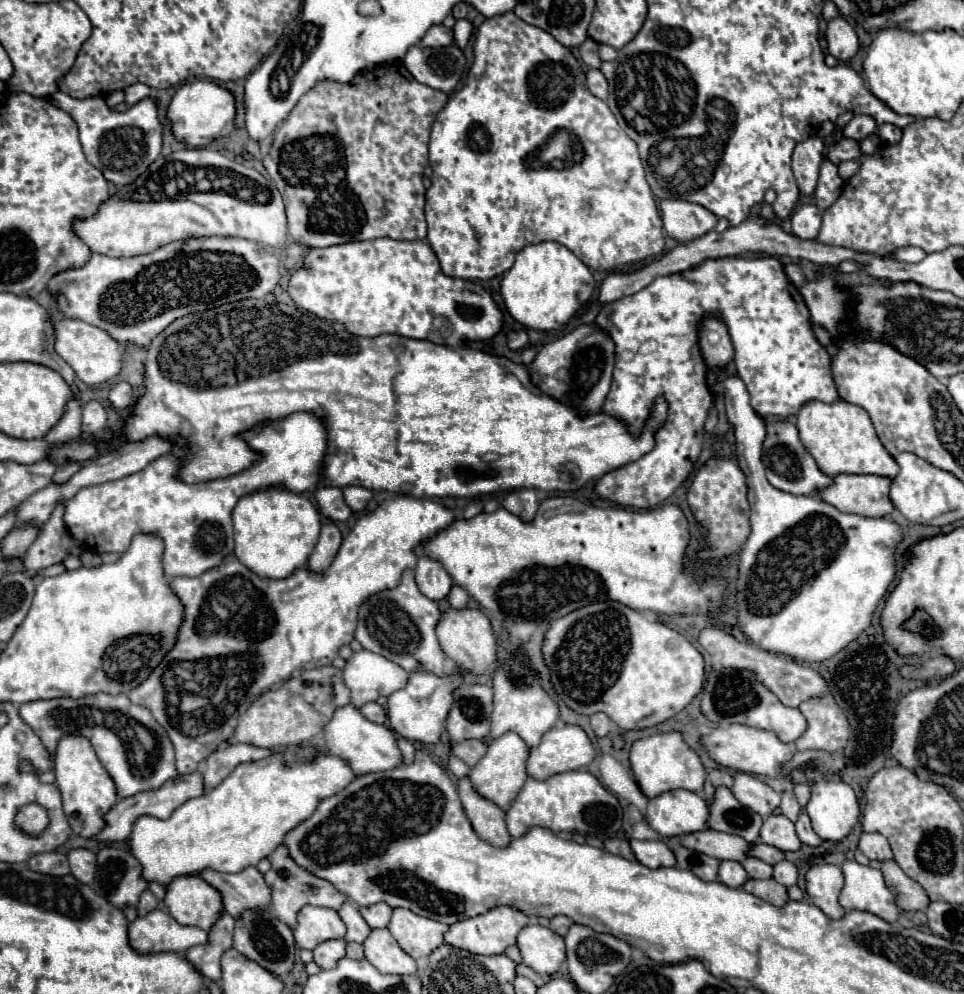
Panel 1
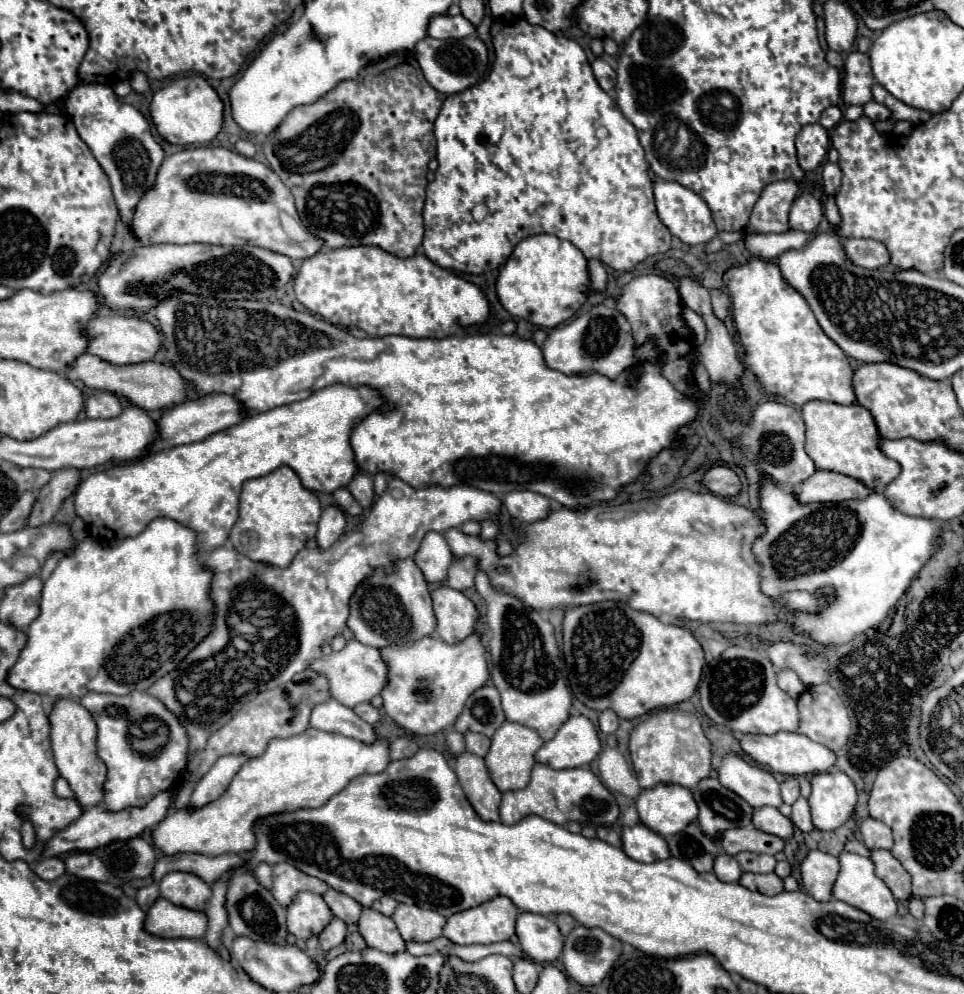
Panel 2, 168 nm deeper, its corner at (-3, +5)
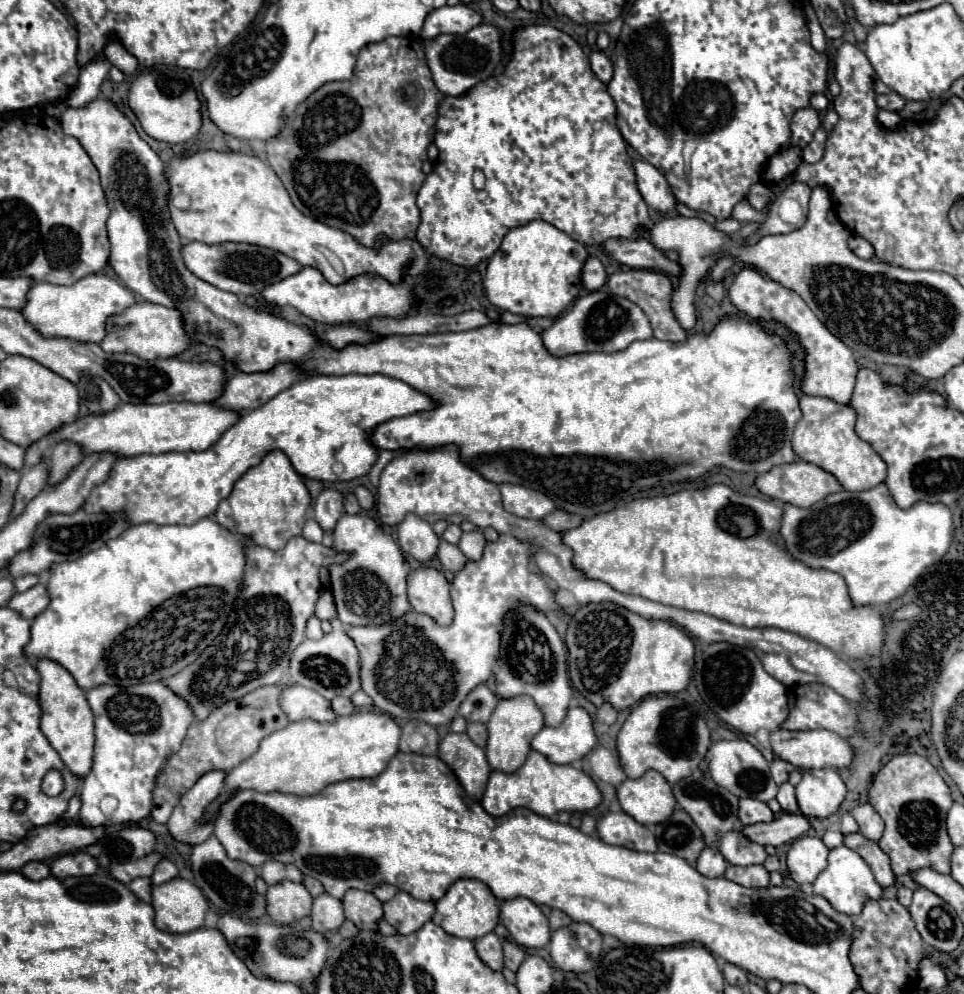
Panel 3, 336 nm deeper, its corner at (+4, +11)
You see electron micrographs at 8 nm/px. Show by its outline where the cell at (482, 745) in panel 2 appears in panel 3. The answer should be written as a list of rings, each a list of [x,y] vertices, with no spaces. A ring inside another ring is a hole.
[[[469,723],[467,731],[465,731],[473,743],[477,743],[479,747],[485,747],[487,743],[487,727],[483,723]]]

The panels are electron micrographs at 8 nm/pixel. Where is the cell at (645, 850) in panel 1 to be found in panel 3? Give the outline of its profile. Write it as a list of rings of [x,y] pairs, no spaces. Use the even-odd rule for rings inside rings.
[[[605,813],[597,821],[597,833],[605,843],[629,847],[635,851],[657,851],[653,833],[625,813]]]

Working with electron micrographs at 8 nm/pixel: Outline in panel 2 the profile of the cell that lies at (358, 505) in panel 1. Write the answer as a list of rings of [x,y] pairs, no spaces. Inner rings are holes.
[[[358,473],[354,479],[348,483],[348,491],[356,497],[356,501],[368,509],[374,503],[374,483],[368,473]]]

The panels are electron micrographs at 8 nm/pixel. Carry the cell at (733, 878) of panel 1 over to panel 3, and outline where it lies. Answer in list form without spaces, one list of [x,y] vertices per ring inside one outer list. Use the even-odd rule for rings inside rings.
[[[705,847],[697,859],[697,871],[701,871],[701,875],[705,877],[721,877],[725,873],[725,859],[723,855],[715,849],[715,847]]]

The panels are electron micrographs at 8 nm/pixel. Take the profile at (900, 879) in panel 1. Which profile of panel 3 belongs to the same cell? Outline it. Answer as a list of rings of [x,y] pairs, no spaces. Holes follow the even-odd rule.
[[[849,833],[849,835],[845,835],[843,843],[865,859],[865,863],[871,867],[871,871],[881,887],[889,887],[895,883],[895,875],[891,871],[891,861],[875,841],[865,839],[861,833]]]

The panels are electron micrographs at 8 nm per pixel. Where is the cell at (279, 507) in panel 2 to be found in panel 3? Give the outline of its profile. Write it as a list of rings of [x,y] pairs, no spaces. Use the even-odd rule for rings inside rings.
[[[273,449],[263,457],[259,465],[251,467],[235,483],[231,495],[219,503],[215,519],[229,531],[237,531],[241,535],[251,537],[253,545],[263,545],[277,551],[283,549],[291,537],[301,535],[309,505],[309,491],[293,469],[291,461],[283,451]]]

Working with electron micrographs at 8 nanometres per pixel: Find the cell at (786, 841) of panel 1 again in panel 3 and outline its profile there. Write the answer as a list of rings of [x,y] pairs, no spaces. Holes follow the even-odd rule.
[[[739,799],[739,821],[743,825],[769,823],[771,819],[773,819],[773,813],[767,807],[767,803],[757,799]]]

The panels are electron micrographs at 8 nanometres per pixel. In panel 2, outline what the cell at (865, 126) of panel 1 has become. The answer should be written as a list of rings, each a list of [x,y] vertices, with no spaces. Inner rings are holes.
[[[870,101],[870,103],[866,103],[864,105],[864,117],[868,117],[870,121],[884,121],[884,119],[888,119],[890,117],[890,111],[884,107],[884,105],[880,105],[880,103],[876,103],[876,101]]]

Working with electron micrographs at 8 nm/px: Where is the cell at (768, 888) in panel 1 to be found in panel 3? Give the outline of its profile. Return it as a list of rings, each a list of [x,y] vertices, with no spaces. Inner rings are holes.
[[[727,865],[725,877],[743,887],[757,887],[757,889],[769,887],[769,873],[765,871],[763,865],[749,865],[749,867]]]

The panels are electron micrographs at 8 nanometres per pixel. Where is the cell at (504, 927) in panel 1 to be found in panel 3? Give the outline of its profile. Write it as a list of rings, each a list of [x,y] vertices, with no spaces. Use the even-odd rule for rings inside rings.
[[[473,879],[455,881],[435,905],[437,905],[437,911],[433,915],[433,923],[437,923],[443,931],[455,937],[477,939],[491,933],[499,923],[497,899],[489,893],[489,889],[481,881],[473,881]]]

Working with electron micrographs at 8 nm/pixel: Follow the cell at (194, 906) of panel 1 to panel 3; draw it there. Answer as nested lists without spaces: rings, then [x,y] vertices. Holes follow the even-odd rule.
[[[161,859],[161,863],[157,863],[157,867],[151,875],[151,881],[153,881],[153,885],[161,885],[161,883],[173,879],[173,877],[177,877],[175,863],[171,863],[169,859]]]

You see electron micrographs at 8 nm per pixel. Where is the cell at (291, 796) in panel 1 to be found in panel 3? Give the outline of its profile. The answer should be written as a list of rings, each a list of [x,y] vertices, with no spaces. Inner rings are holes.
[[[355,711],[353,715],[337,717],[331,723],[319,723],[313,719],[291,721],[281,731],[267,735],[255,755],[229,771],[225,777],[225,791],[207,807],[205,821],[215,817],[217,807],[231,797],[231,791],[283,791],[305,797],[315,795],[337,781],[377,777],[381,771],[385,771],[389,759],[399,751],[399,737],[401,727],[391,715],[373,711]]]

